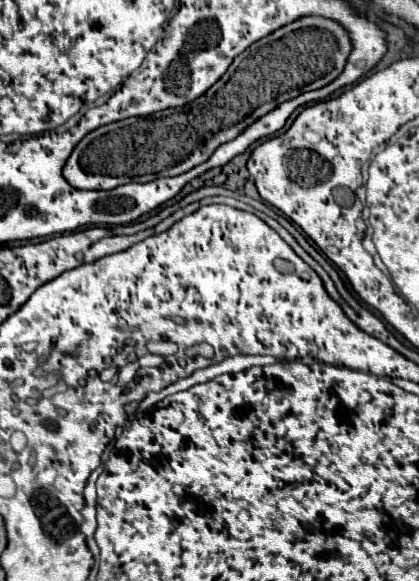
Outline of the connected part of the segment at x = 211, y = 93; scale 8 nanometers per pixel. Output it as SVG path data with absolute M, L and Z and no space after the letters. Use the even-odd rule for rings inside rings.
M314 16L300 18L272 32L270 36L258 40L250 48L246 48L240 56L234 58L226 74L212 88L208 88L194 102L180 108L180 114L182 114L180 134L178 134L178 116L174 118L174 112L178 112L178 108L176 110L168 108L168 110L162 110L162 112L156 112L144 118L126 118L126 120L112 122L108 126L100 126L88 136L84 136L80 144L74 148L74 152L70 154L64 166L64 178L74 188L80 188L80 190L112 190L128 182L152 182L162 176L184 174L192 170L194 166L206 162L218 146L240 136L250 124L260 120L270 110L278 108L280 104L304 92L318 90L330 84L344 70L348 52L350 52L350 40L340 24L332 20L324 20L324 18L314 18Z

